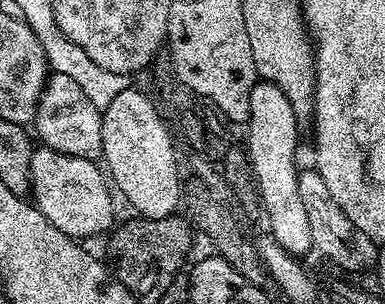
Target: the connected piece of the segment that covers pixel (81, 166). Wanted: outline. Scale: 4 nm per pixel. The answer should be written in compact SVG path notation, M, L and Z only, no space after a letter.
M36 147L28 165L28 180L30 197L36 209L42 211L42 215L46 215L46 219L50 219L50 223L68 237L96 237L99 233L107 234L113 228L114 193L105 170L96 161L66 155L47 147Z

